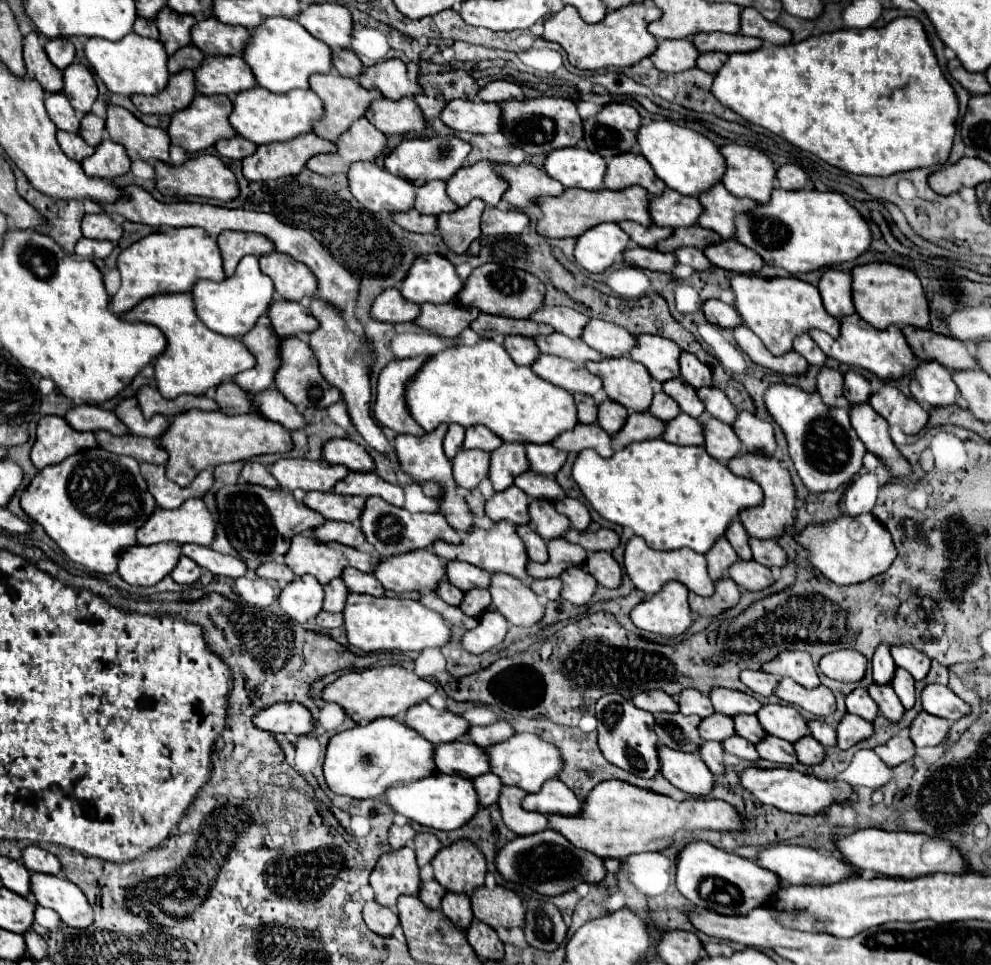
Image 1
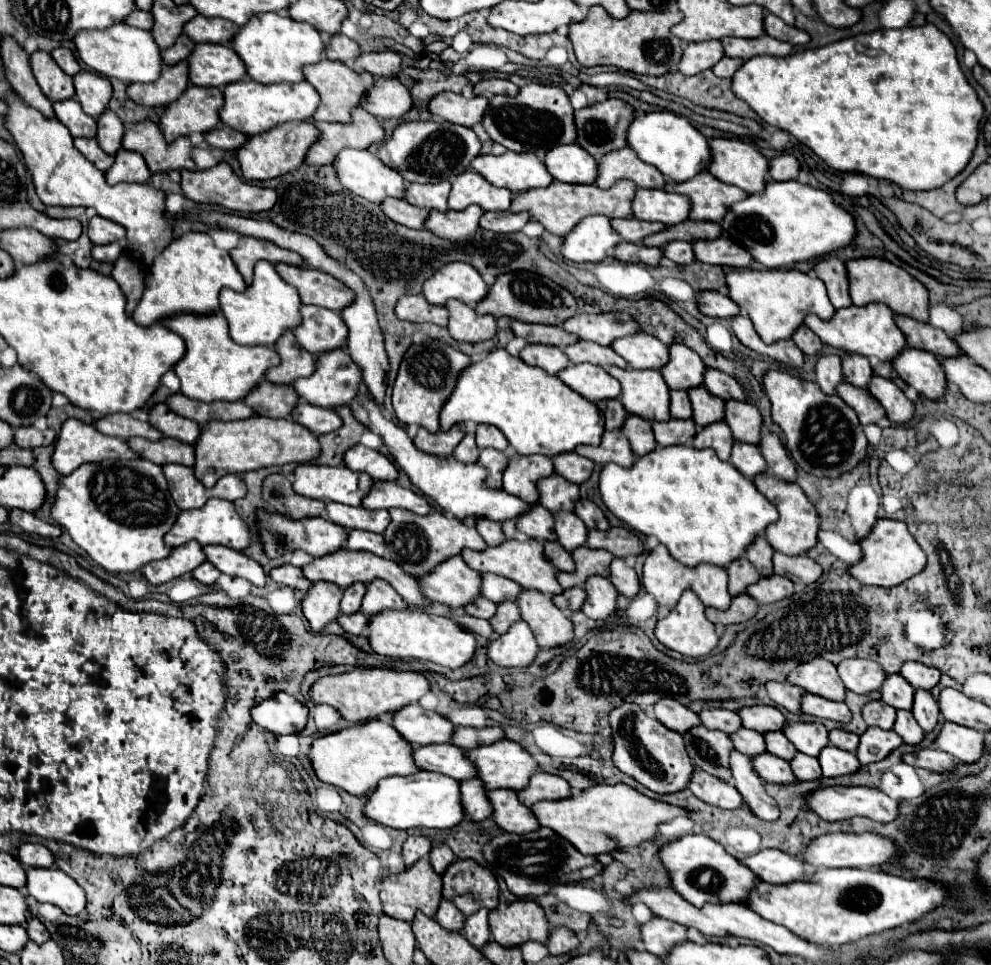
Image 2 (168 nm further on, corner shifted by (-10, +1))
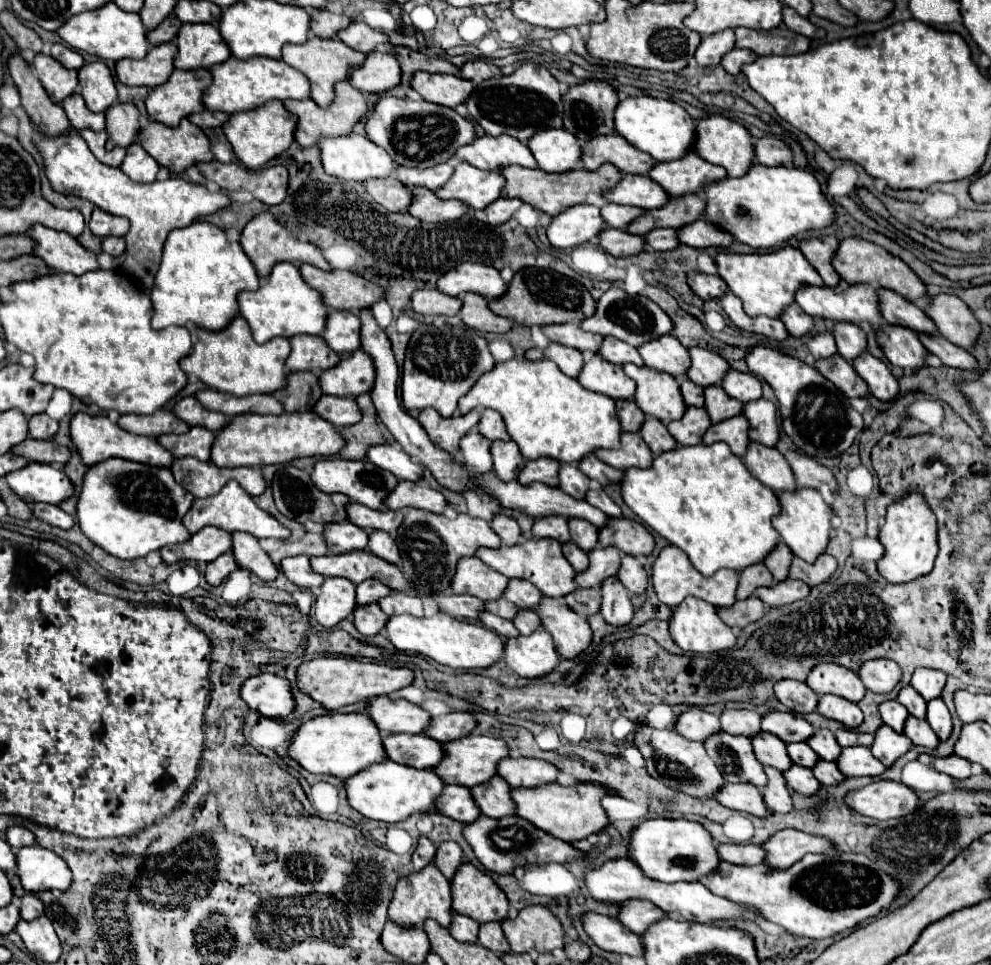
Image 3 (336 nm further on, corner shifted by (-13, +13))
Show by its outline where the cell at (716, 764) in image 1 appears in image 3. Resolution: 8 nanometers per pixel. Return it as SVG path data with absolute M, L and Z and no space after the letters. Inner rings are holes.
M765 768L765 774L769 776L769 784L763 788L763 800L771 812L781 812L787 814L793 810L793 800L791 800L791 790L779 770Z

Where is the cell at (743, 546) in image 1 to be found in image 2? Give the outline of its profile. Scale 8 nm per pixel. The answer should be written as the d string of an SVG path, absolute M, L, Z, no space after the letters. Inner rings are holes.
M758 534L758 538L754 538L754 542L746 548L746 558L754 564L754 568L762 576L770 576L772 574L772 552L774 550L766 542L766 538Z

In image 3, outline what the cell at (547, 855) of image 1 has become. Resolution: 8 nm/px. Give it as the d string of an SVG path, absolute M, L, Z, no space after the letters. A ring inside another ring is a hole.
M479 816L473 826L467 824L463 828L463 838L473 846L473 852L477 860L491 872L507 874L509 870L525 864L545 864L545 862L573 862L583 860L583 852L575 850L569 842L553 838L551 834L545 834L543 830L537 830L533 824L529 824L523 818L517 816L505 816L501 820Z

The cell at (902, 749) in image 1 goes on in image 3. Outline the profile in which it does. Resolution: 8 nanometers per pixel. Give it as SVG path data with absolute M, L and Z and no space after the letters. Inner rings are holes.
M921 754L919 762L925 764L925 766L931 766L937 772L943 772L951 778L957 778L957 780L963 780L963 778L971 776L971 762L965 760L965 758L959 758L959 756L935 758L935 756L929 756L929 754Z

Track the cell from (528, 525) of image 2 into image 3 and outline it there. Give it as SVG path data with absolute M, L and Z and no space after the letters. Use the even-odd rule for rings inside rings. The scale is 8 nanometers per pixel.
M545 516L545 518L539 518L535 522L535 526L533 526L533 534L537 538L553 538L559 544L565 544L565 542L571 540L567 520L561 518L561 516Z

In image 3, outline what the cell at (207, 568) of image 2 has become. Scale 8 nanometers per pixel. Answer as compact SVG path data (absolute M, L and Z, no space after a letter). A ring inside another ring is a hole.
M227 552L227 554L221 554L217 560L213 560L213 562L207 564L205 578L207 578L209 586L219 586L237 568L239 568L239 564L233 558L233 552Z

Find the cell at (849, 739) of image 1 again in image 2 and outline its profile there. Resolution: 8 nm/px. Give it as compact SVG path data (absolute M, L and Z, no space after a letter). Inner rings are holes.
M866 728L866 732L860 736L856 756L858 756L860 764L870 764L870 762L886 758L900 744L902 744L902 738L898 738L898 734L894 730Z

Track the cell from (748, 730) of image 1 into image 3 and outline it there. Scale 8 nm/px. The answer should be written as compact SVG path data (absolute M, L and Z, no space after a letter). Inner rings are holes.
M807 742L787 744L787 750L789 750L791 760L793 760L797 766L807 766L807 768L811 768L813 764L817 764L817 762L819 762L817 754L809 748L809 744L807 744Z

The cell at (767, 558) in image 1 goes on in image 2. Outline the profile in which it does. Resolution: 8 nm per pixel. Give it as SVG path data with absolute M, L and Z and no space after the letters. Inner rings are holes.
M774 552L774 572L788 576L792 582L802 582L802 584L812 584L820 578L822 568L808 558L806 554L798 554L798 556L788 556L782 552Z

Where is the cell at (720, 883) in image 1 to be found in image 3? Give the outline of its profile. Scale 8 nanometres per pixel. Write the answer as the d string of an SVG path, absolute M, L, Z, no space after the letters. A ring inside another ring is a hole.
M653 818L635 826L627 844L627 858L637 862L647 878L659 882L697 882L701 876L715 872L719 864L717 848L711 840L711 834L701 824L667 818Z

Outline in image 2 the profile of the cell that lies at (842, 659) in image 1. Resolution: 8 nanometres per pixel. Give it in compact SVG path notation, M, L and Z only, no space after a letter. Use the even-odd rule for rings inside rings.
M846 658L838 664L838 674L844 686L856 694L868 694L872 690L880 690L886 672L874 660Z

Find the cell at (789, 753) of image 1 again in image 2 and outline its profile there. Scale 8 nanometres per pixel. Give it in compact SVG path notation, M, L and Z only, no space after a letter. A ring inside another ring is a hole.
M802 752L794 754L794 758L790 760L790 768L794 770L794 776L798 780L814 780L814 778L822 776L818 760L810 758L808 754L802 754Z

